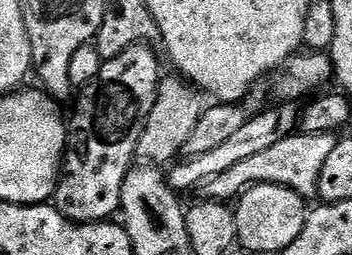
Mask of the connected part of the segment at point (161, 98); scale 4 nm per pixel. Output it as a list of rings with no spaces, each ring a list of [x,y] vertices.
[[[164,78],[160,82],[150,100],[150,103],[152,102],[151,112],[148,115],[146,112],[145,118],[138,128],[139,140],[135,146],[135,153],[144,164],[167,165],[178,160],[183,155],[183,146],[189,141],[189,133],[193,133],[193,129],[197,129],[197,121],[203,116],[204,96],[194,86],[188,85],[178,78],[175,79]]]

